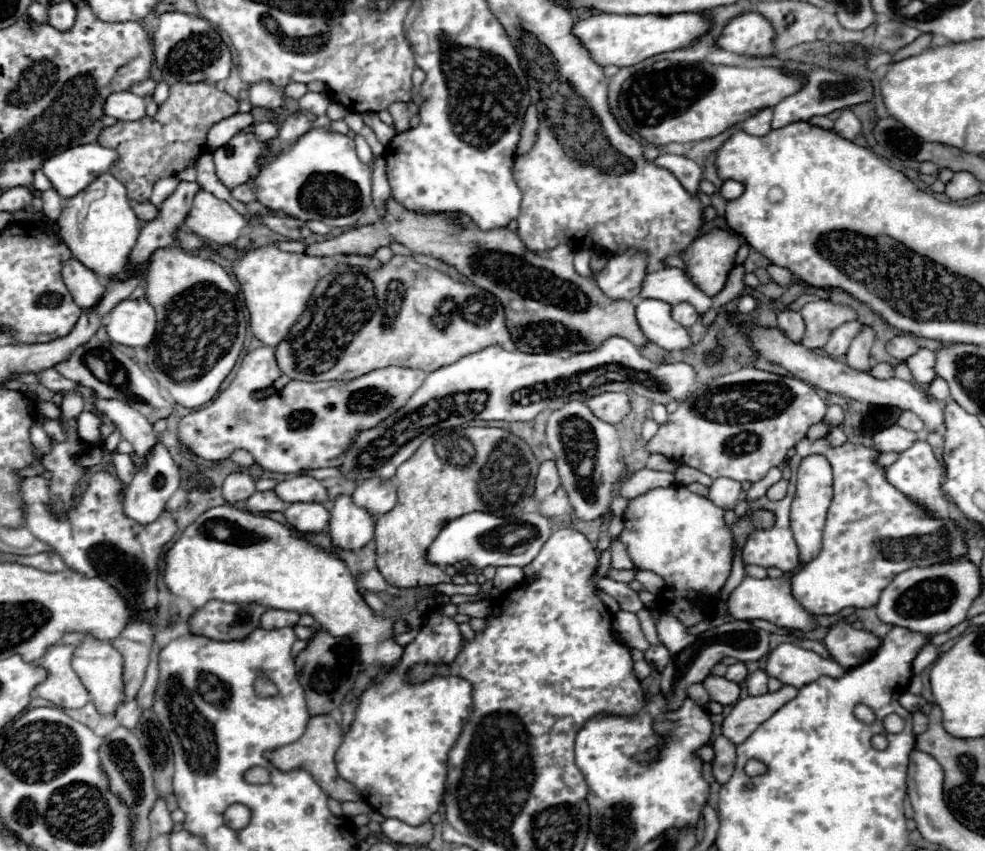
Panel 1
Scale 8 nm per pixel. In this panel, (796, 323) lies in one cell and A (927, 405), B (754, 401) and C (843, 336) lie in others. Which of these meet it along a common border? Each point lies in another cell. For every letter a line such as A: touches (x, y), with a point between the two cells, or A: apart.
A: touches (786, 336)
B: apart
C: apart

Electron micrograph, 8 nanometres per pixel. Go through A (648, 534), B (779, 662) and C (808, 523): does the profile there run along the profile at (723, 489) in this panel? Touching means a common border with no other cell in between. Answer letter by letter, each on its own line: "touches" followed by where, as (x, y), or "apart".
A: touches (715, 503)
B: apart
C: apart

